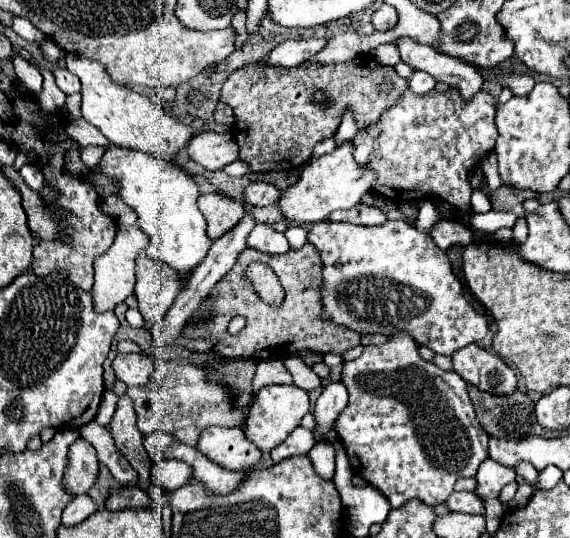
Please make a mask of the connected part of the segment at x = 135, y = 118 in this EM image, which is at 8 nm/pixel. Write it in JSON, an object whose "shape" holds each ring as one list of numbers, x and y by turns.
{"shape":[[65,56,65,66,69,72,79,76,83,88,83,104,81,104,81,114,83,118,97,126,105,138,119,148,125,150,139,150,139,152,149,152,157,158,161,158,167,164,177,164,177,154,179,150,189,142,191,136,187,136,187,126,163,112,153,100,147,96,141,96,129,88,123,88,115,84,109,76,103,64,95,64,95,60,87,60,83,56]]}

